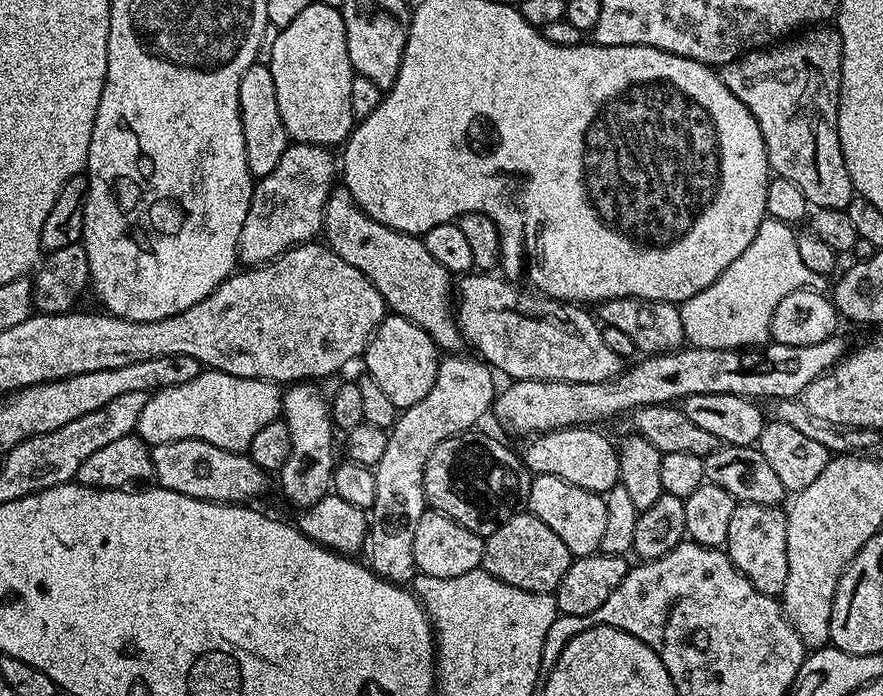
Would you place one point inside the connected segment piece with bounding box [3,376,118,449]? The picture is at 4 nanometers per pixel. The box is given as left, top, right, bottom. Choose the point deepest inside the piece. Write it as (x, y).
(42, 407)

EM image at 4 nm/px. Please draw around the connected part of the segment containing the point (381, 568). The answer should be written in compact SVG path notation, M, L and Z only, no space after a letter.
M448 354L441 359L440 369L434 378L434 386L430 386L430 394L426 394L422 402L414 402L414 406L403 409L397 415L396 422L388 434L386 451L374 465L376 477L374 478L374 502L370 509L370 543L366 548L369 561L367 560L367 563L376 575L392 585L411 585L418 575L414 562L414 530L418 530L418 518L422 518L426 510L424 467L426 458L430 456L430 450L434 450L434 446L438 446L438 442L446 438L459 436L462 432L475 429L479 425L476 423L487 412L489 415L490 407L498 392L498 388L492 385L493 369L485 363L478 364L474 360L466 360L463 356Z

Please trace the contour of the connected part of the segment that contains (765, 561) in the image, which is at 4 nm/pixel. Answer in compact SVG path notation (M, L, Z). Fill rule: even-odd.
M737 503L734 515L730 517L730 534L726 551L732 565L749 580L755 588L767 596L779 597L786 586L788 563L786 562L786 522L788 517L783 507L762 506L761 504Z

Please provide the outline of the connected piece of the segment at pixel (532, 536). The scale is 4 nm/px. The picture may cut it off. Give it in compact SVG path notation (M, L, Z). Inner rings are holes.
M521 510L517 516L509 518L505 524L497 523L492 533L484 542L485 572L491 573L507 584L514 584L519 588L530 589L532 592L551 593L562 582L562 574L566 574L572 565L574 557L566 548L566 542L546 526L546 522L539 520L527 510Z

